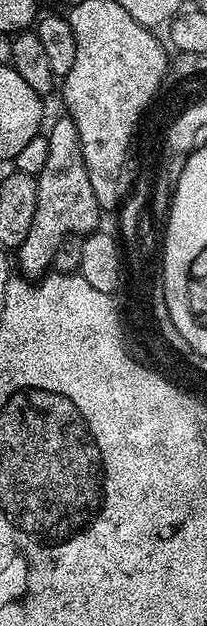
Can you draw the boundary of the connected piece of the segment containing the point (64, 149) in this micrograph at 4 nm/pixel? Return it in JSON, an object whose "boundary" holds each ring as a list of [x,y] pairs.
{"boundary":[[[61,117],[54,124],[51,125],[50,131],[46,135],[48,141],[48,162],[45,163],[42,172],[36,176],[38,180],[38,192],[36,193],[36,217],[32,217],[32,229],[28,229],[28,237],[24,237],[24,241],[16,249],[16,255],[18,255],[18,263],[16,259],[16,267],[18,267],[23,276],[31,281],[37,281],[42,278],[43,275],[47,274],[51,270],[54,258],[56,257],[56,249],[60,249],[60,245],[63,240],[67,237],[85,237],[90,234],[91,231],[95,230],[99,226],[98,215],[100,216],[100,208],[96,201],[96,193],[92,193],[92,181],[88,177],[88,169],[84,165],[84,153],[80,149],[80,141],[78,140],[78,134],[76,133],[76,125],[68,117]]]}

